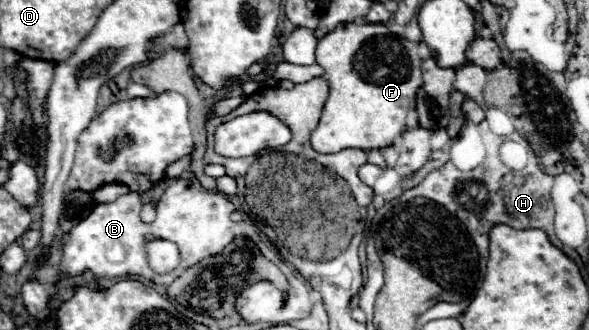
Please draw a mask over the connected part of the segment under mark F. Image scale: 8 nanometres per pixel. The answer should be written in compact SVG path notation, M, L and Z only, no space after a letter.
M342 23L318 41L316 63L324 69L324 79L330 83L330 95L320 123L312 133L312 149L318 153L336 153L346 147L360 147L366 151L392 145L406 129L408 109L416 105L416 91L422 85L422 57L418 53L418 43L392 35L382 23Z

